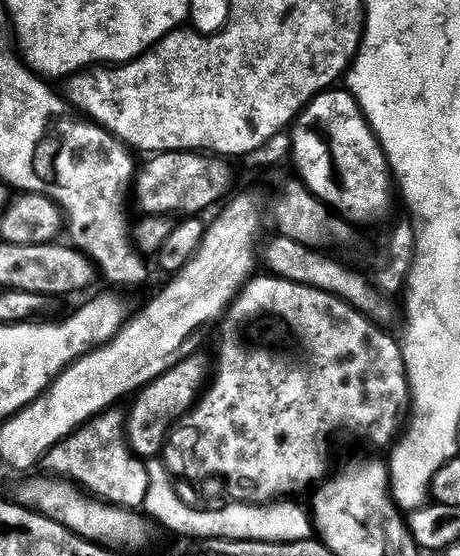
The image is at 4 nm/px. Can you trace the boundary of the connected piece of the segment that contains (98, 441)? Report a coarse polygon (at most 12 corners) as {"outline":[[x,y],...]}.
{"outline":[[111,407],[48,451],[47,474],[141,510],[146,461]]}

